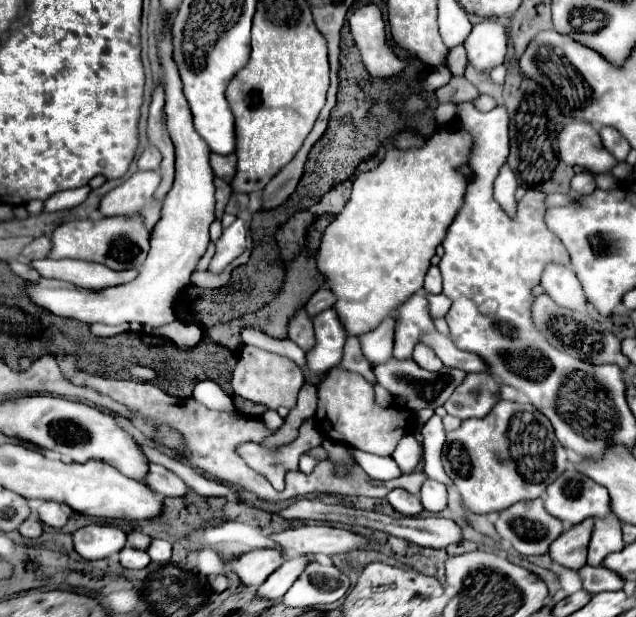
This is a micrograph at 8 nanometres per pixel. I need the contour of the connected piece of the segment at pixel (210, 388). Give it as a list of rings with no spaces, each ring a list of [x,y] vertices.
[[[202,381],[194,387],[192,399],[202,403],[208,409],[216,409],[216,411],[226,411],[226,413],[238,413],[236,407],[232,405],[230,395],[226,395],[214,381]]]

